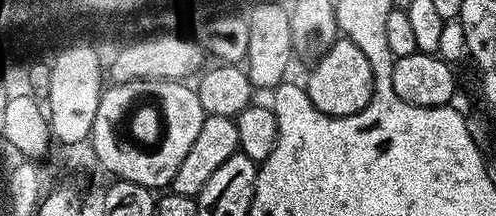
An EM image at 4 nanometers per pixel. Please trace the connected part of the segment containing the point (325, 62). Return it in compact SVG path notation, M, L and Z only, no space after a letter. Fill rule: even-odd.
M339 39L312 66L309 81L304 82L305 92L319 111L332 117L346 117L362 113L369 108L373 95L373 63L370 54L359 51L351 39Z

